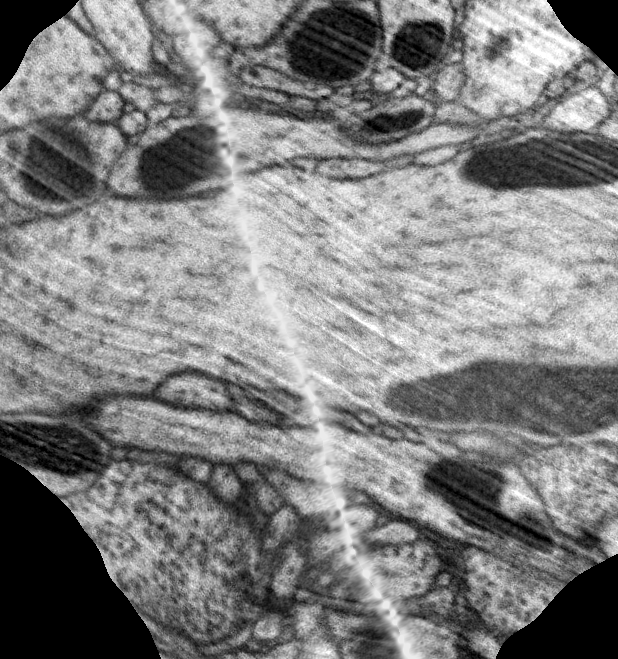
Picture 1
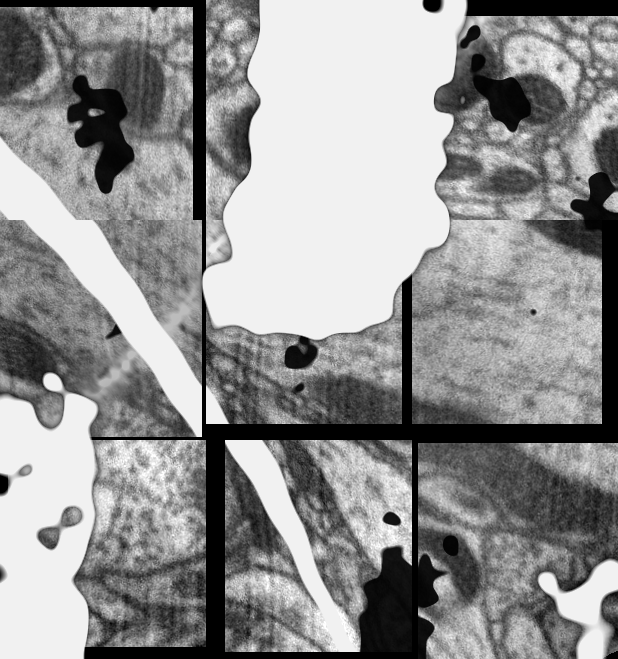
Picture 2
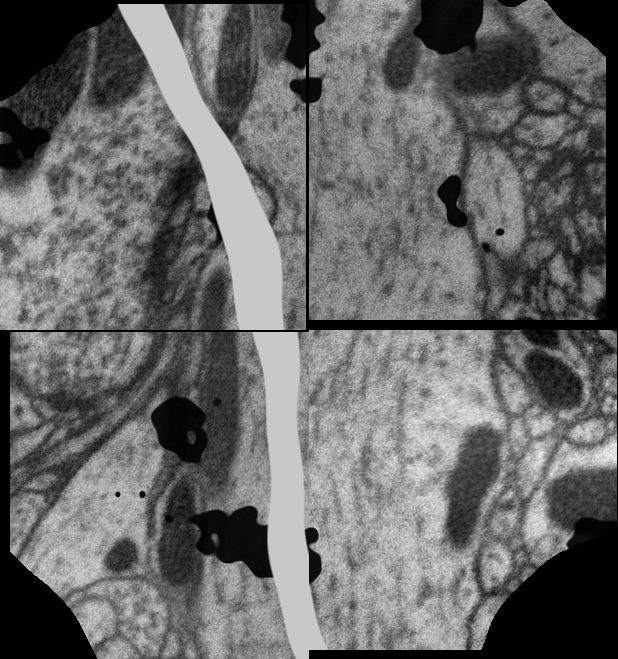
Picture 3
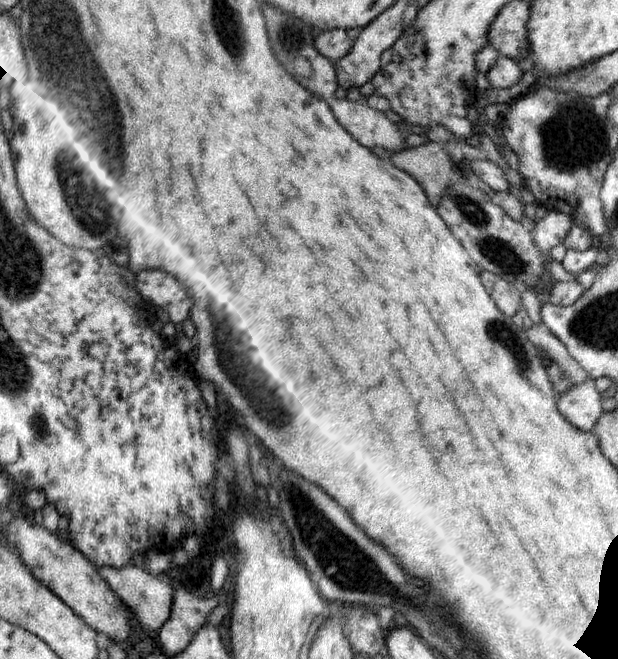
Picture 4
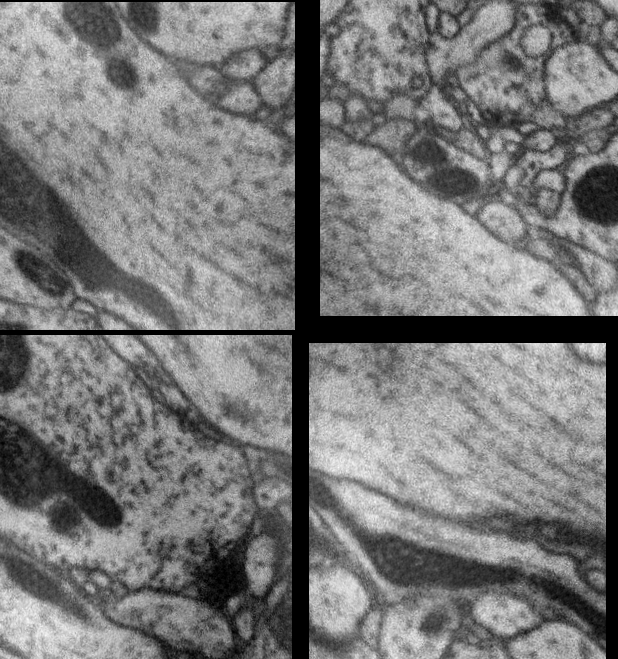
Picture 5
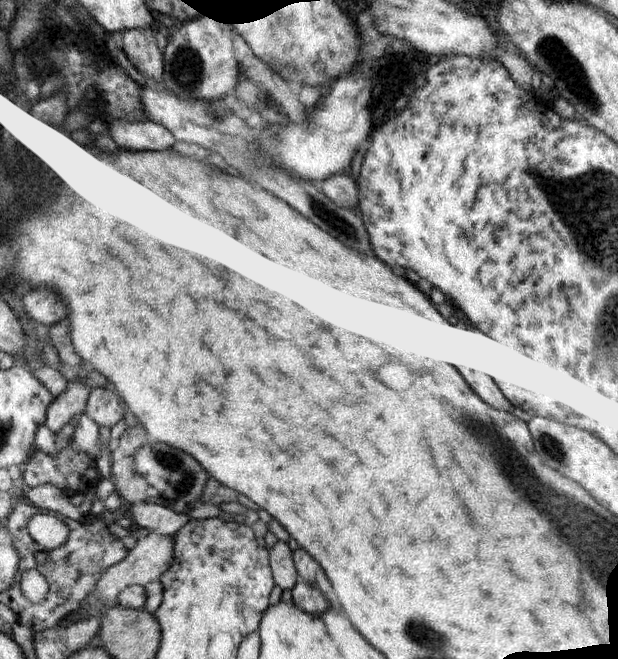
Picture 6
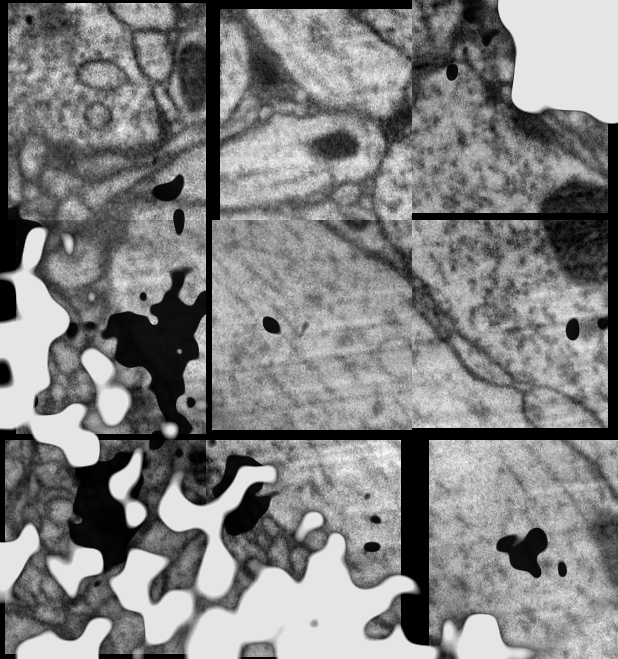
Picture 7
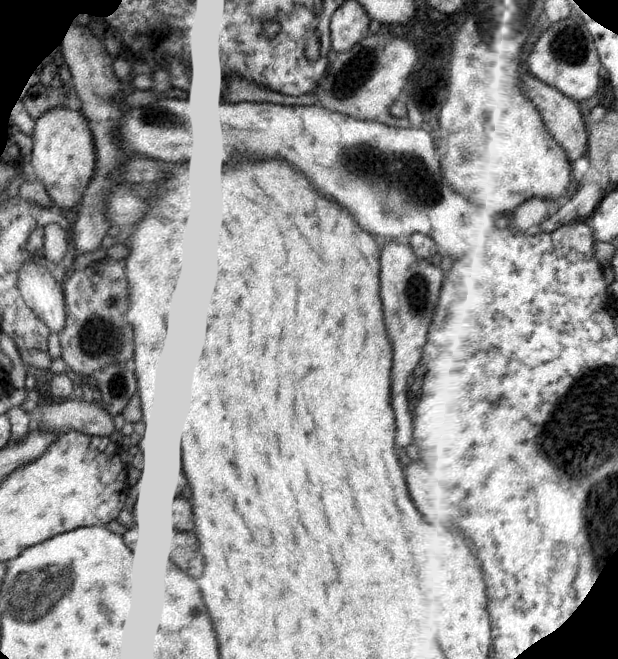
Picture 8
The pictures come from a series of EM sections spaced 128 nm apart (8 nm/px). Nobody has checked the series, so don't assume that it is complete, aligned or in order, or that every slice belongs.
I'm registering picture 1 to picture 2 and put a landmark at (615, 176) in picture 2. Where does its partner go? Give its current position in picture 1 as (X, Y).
(488, 84)

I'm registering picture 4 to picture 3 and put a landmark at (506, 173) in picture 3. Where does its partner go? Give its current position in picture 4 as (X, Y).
(362, 105)

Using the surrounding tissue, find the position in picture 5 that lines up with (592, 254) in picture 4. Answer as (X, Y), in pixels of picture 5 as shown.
(550, 151)

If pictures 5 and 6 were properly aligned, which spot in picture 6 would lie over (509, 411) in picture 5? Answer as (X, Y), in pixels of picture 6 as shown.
(120, 257)

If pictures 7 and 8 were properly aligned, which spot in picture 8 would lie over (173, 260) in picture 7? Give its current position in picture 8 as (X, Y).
(251, 189)

